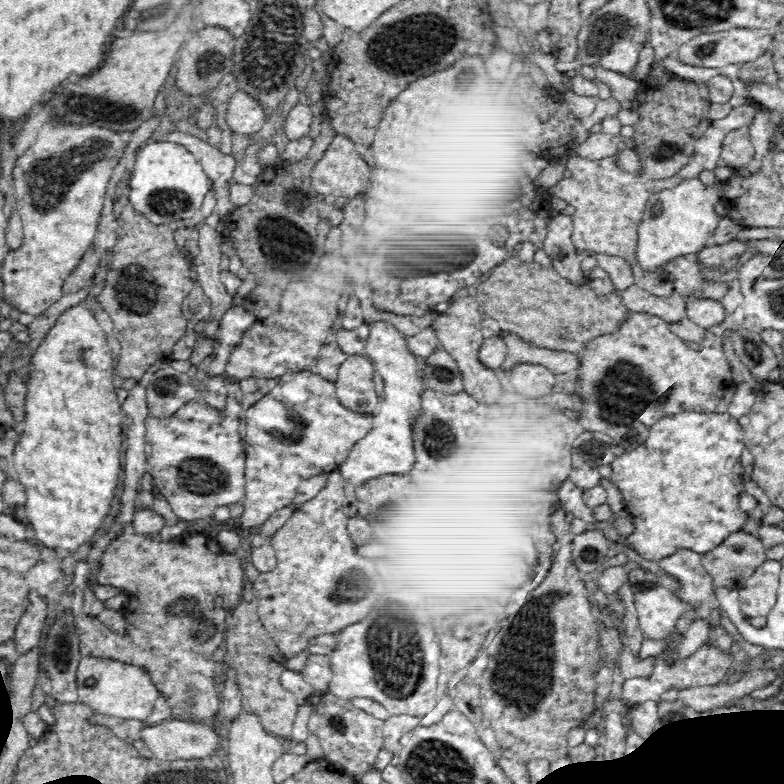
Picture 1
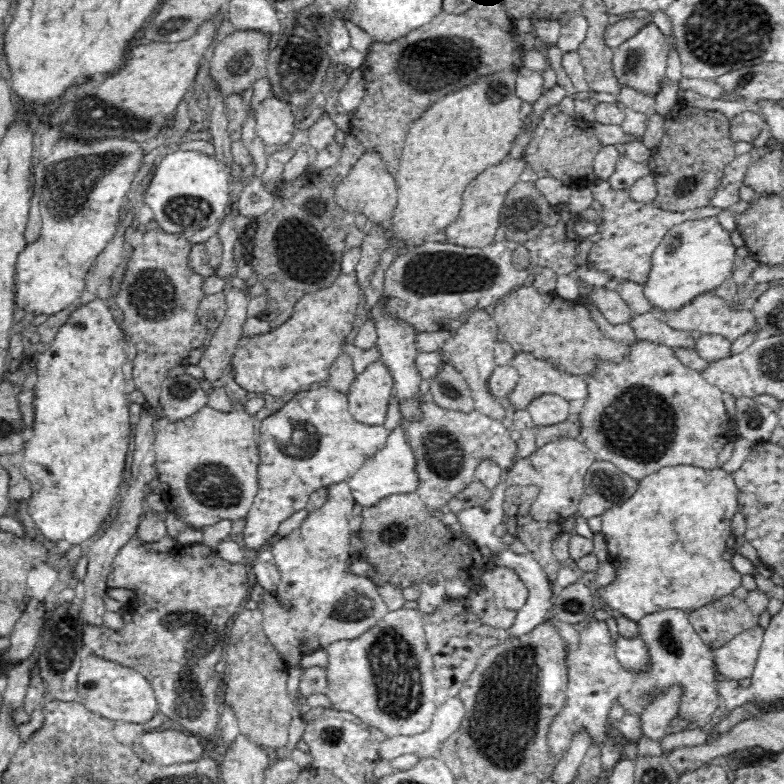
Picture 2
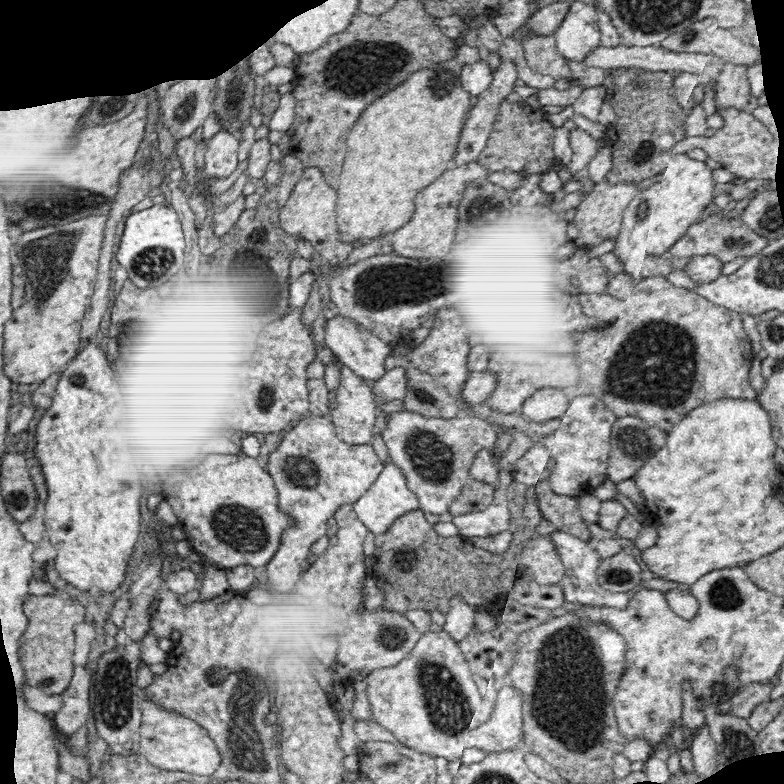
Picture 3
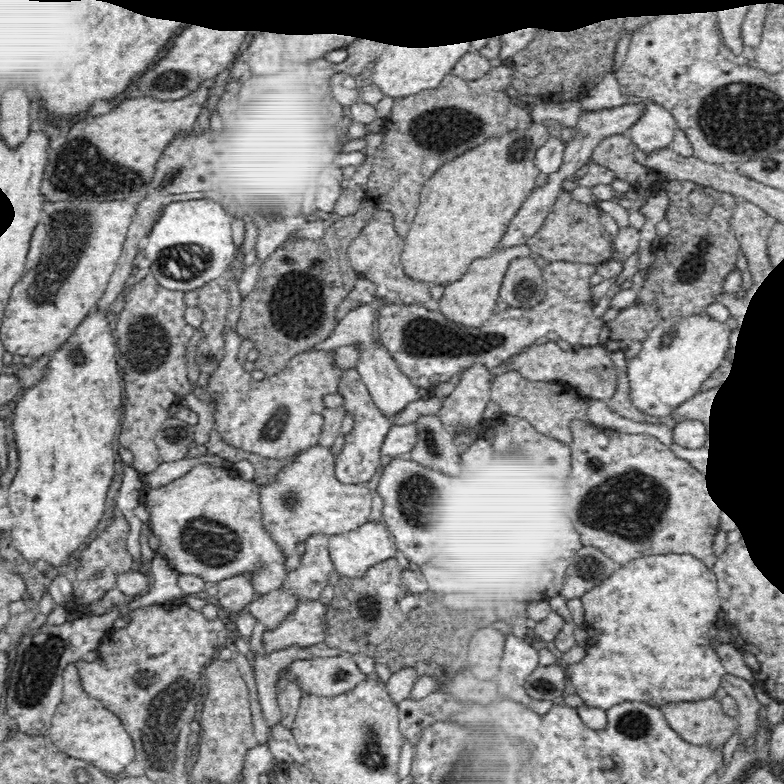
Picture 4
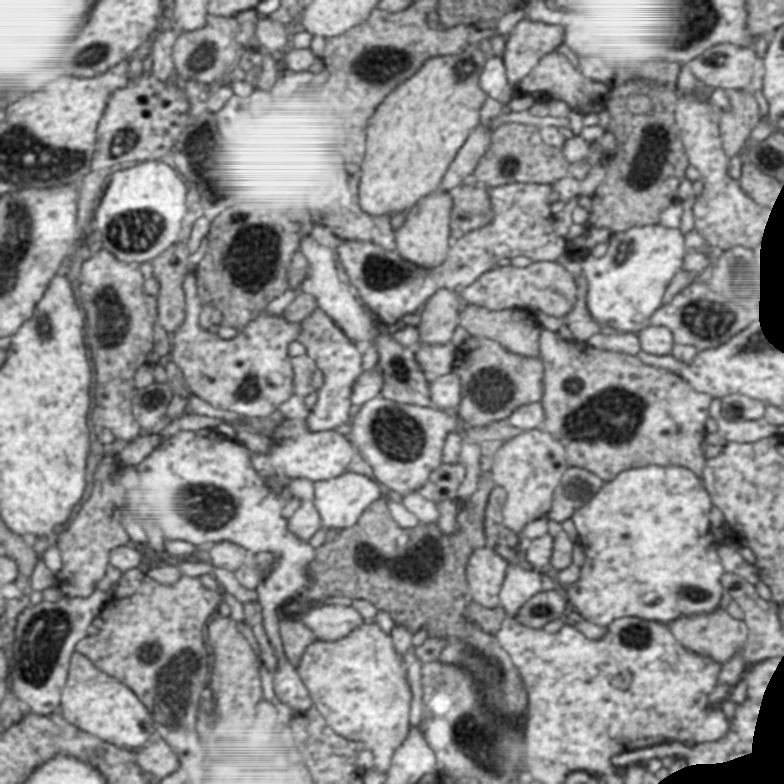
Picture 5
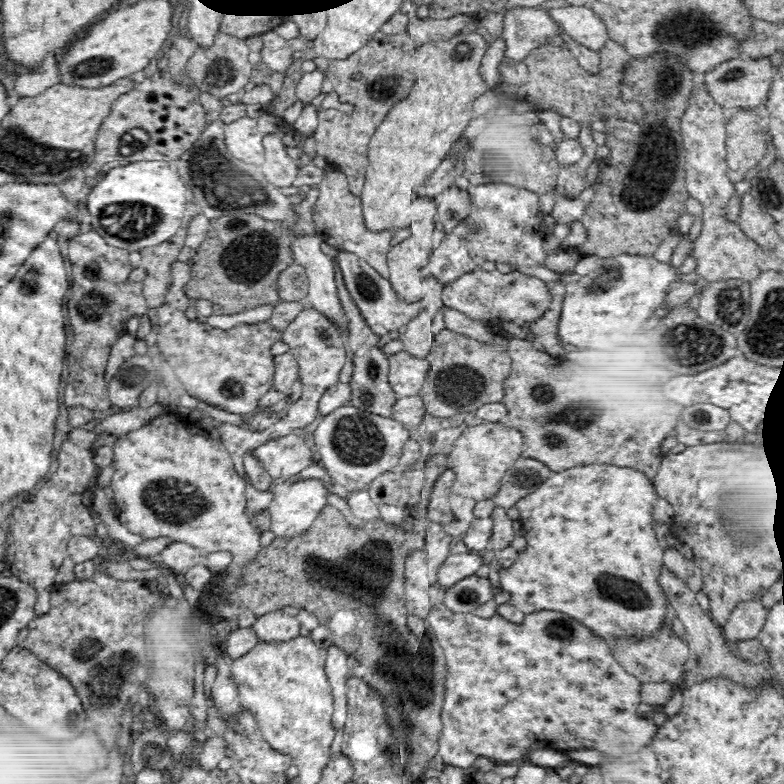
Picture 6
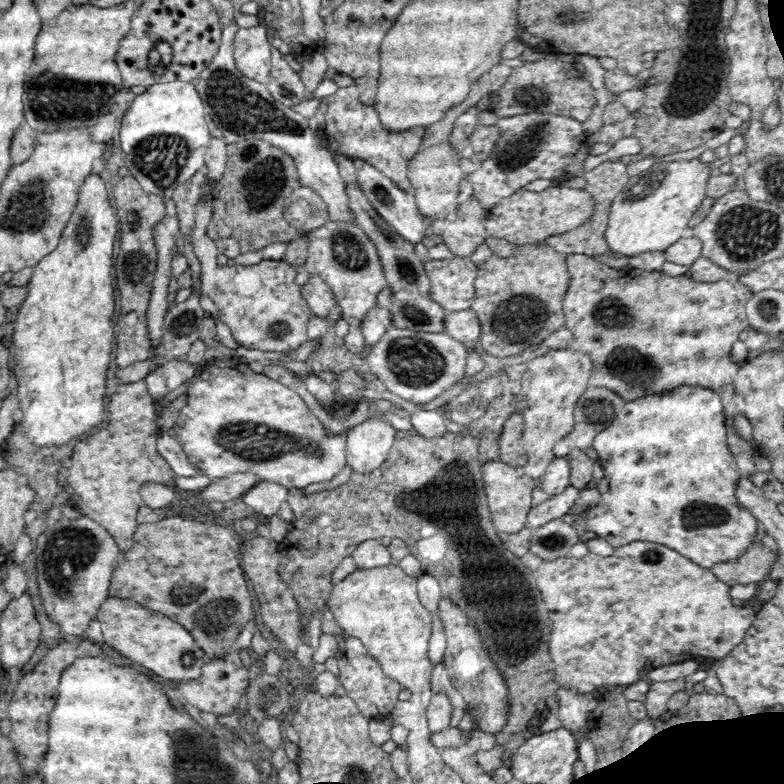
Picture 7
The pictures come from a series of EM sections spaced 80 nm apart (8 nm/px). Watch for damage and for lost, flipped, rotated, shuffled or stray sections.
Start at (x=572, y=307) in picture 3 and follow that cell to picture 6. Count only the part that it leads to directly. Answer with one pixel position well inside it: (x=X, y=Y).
(x=485, y=331)

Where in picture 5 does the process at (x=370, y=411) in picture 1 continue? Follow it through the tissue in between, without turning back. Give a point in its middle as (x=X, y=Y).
(x=342, y=364)

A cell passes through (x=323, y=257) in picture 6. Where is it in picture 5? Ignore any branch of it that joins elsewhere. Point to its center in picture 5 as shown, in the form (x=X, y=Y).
(x=335, y=297)

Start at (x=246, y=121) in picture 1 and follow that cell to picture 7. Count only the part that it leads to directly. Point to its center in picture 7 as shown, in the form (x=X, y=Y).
(x=253, y=51)

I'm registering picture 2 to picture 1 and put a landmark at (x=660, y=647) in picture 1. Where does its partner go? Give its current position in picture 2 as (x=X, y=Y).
(x=641, y=700)

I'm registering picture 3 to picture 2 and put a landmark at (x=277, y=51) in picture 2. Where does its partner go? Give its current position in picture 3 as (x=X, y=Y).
(x=215, y=93)

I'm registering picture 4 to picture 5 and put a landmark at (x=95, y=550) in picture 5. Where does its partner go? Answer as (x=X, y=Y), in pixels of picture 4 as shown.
(x=101, y=574)

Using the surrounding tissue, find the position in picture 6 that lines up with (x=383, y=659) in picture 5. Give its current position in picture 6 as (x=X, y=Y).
(x=320, y=670)

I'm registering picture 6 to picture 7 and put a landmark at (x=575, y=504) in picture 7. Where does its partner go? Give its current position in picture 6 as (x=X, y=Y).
(x=490, y=562)

